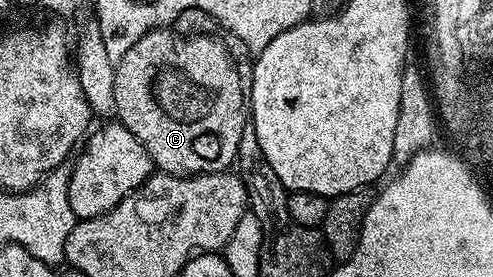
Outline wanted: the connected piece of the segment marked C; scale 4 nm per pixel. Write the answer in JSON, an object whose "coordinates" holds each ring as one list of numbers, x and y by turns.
{"coordinates":[[173,29,149,31,147,35,140,37,140,41,136,41,136,45,132,45,132,49,128,49,128,53,124,53,124,57,120,57,120,61,114,68,116,77,114,110,117,122,123,123,132,133,132,137,136,137,136,141,140,141,140,145,144,145,144,149,148,149,150,160,154,162,155,168,168,175,207,175,227,170,238,158,240,137,244,133,244,125,248,122,248,91,234,64,234,59,230,56,226,44,221,38,213,39,212,36,206,34,179,33]]}

